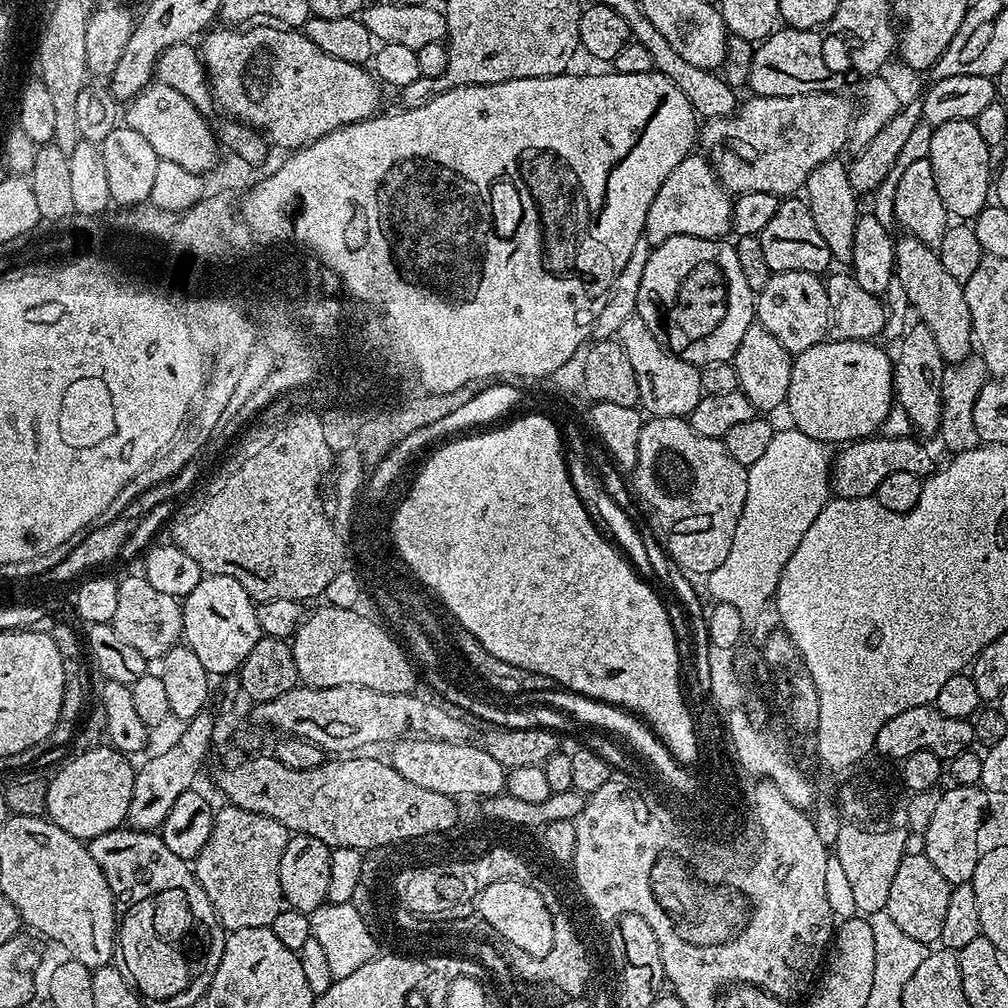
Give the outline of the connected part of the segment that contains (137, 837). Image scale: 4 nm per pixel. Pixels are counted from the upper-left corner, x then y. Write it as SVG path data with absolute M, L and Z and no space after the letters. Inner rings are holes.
M124 826L87 841L90 858L98 862L104 876L112 876L112 844L116 844L116 840L120 840L120 892L156 892L156 888L176 888L176 880L180 880L180 892L188 896L188 904L192 903L198 910L211 907L189 861L171 852L156 832L138 832ZM176 868L180 868L180 872L176 872ZM124 884L128 884L128 888L124 888Z

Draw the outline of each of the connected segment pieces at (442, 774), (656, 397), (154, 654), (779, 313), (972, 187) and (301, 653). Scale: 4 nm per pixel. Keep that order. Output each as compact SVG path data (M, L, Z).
M401 738L391 745L390 763L402 774L402 778L410 778L414 786L422 786L426 790L434 790L438 794L446 794L453 798L459 796L498 796L506 788L506 769L490 754L486 754L483 746L475 743L448 744L444 740L427 738Z
M638 315L626 318L626 322L622 322L622 326L616 331L615 339L620 342L622 350L630 358L631 369L634 370L635 381L638 384L639 407L649 417L687 418L694 406L698 406L702 395L699 367L669 352L657 337L650 334L650 330L646 330L646 322L642 322Z
M136 574L118 583L118 610L114 610L111 625L129 646L138 650L138 654L145 656L149 662L156 662L177 647L184 630L184 610L177 597L154 590L143 574Z
M778 272L772 275L754 300L755 319L790 353L810 350L825 339L828 331L828 303L824 280L815 272Z
M955 120L942 122L932 129L928 161L934 170L934 186L938 186L938 198L946 206L949 217L960 222L971 221L990 203L990 193L994 188L993 149L978 134L975 120Z
M316 608L305 615L290 637L294 666L301 685L309 688L362 686L382 694L417 691L418 668L395 635L356 608Z

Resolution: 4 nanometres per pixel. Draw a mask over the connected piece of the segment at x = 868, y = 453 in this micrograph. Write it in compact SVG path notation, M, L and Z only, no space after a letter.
M877 434L866 440L853 440L847 446L841 447L840 452L831 457L831 491L839 499L872 498L875 497L878 486L890 474L914 474L921 478L932 475L934 465L932 456L924 444L919 444L915 435L886 436Z

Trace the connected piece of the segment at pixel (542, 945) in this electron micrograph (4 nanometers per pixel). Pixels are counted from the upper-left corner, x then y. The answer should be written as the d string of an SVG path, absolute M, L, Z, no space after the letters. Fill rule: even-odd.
M522 880L494 882L494 886L486 886L486 890L480 892L474 908L479 919L484 920L495 935L506 938L507 942L521 950L526 950L532 959L539 960L549 953L550 946L553 945L554 926L550 910L542 894L538 894L535 883Z

